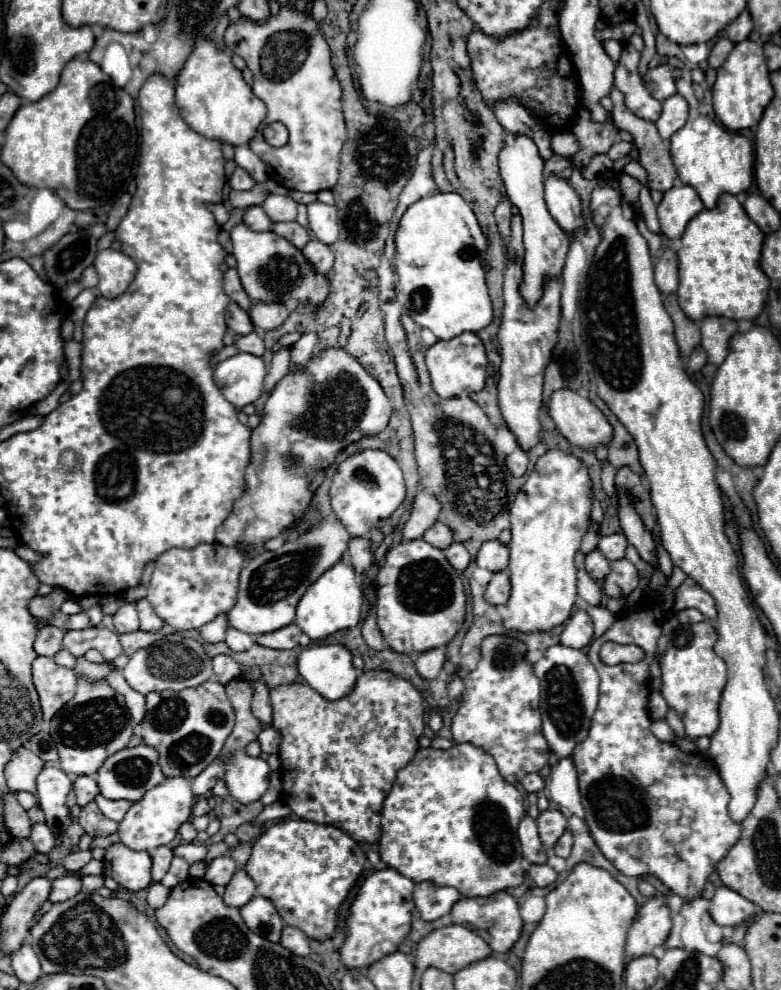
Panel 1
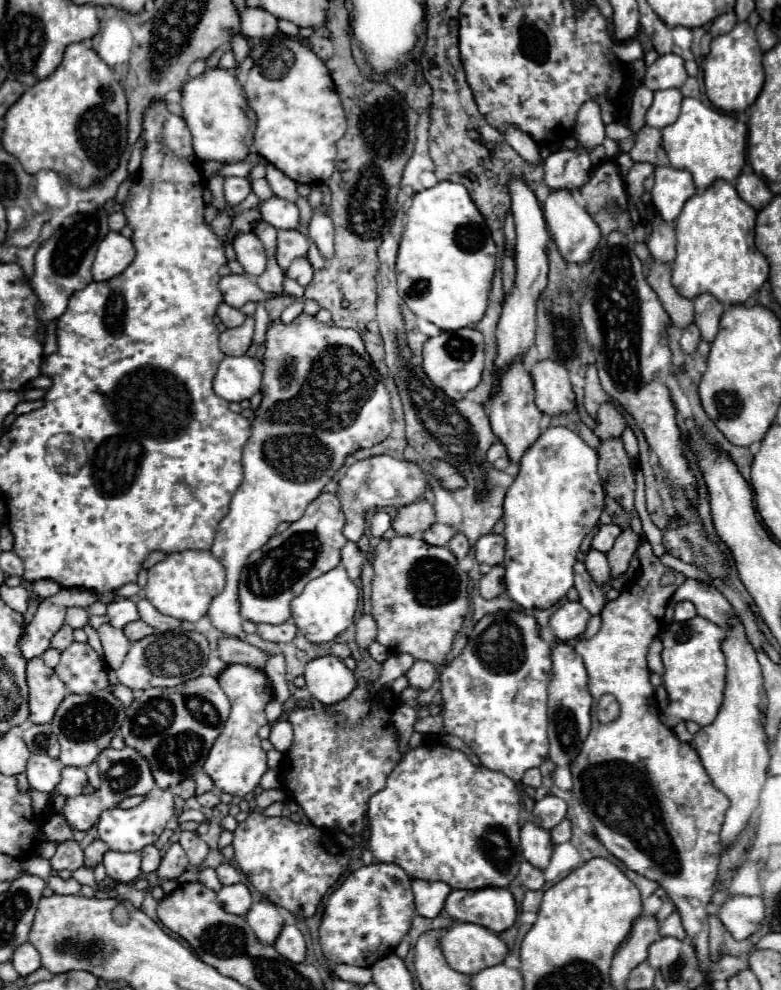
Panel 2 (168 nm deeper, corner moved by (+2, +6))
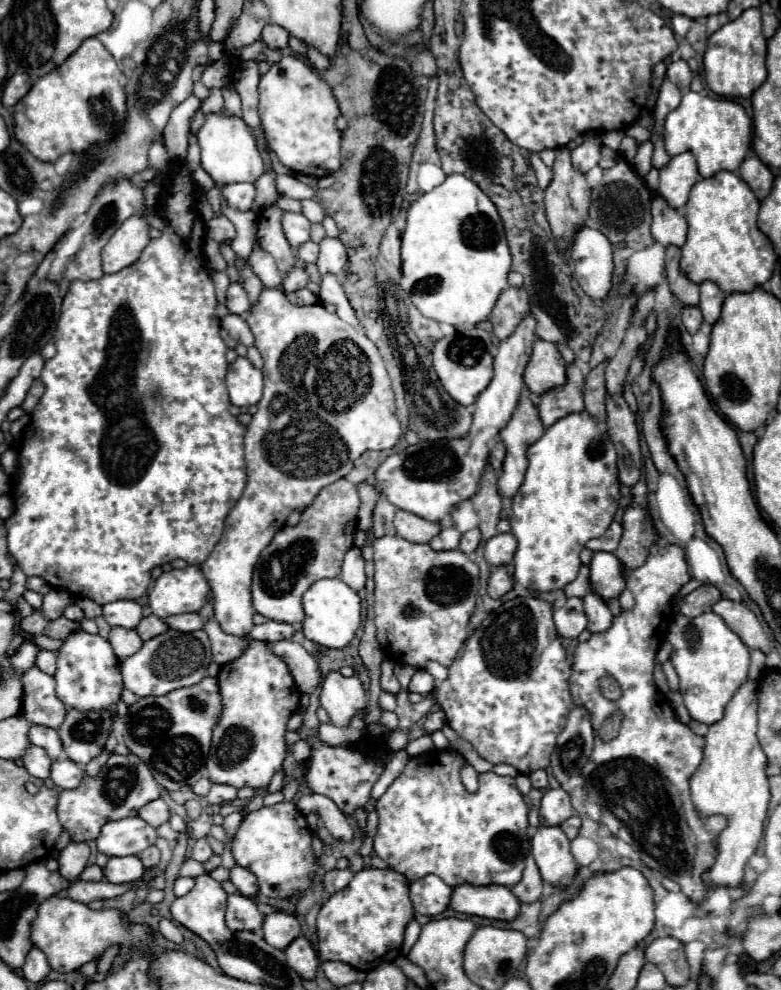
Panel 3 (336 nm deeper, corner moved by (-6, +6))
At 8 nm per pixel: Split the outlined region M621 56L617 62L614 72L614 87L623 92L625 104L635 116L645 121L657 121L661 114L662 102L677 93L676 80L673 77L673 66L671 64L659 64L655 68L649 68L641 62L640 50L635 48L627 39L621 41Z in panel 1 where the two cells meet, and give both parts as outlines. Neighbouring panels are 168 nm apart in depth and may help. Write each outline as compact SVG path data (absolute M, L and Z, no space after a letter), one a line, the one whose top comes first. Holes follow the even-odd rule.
M627 39L620 43L623 50L614 72L614 87L623 92L625 104L635 116L645 121L657 121L662 102L653 98L645 88L644 79L638 69L640 50Z
M641 62L638 69L644 79L645 88L653 98L663 102L677 93L676 80L672 74L674 68L671 64L659 64L655 68L649 68Z

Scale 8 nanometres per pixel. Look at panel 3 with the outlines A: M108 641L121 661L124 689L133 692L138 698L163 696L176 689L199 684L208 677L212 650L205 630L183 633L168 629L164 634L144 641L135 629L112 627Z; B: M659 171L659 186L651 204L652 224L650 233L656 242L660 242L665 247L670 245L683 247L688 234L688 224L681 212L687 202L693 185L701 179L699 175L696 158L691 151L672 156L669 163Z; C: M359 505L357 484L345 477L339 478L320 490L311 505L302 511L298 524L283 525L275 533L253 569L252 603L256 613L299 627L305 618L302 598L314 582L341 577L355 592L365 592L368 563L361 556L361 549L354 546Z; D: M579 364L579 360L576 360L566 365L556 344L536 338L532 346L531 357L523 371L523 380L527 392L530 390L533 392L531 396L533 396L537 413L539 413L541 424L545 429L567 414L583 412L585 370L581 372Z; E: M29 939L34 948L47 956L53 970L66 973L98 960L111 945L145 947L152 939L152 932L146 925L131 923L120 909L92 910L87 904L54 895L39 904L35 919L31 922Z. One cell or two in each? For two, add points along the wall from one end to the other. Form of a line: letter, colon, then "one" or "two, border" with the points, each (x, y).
A: two, border (144, 641), (134, 653), (121, 661)
B: two, border (656, 194), (659, 194), (680, 211)
C: two, border (353, 545), (343, 556), (339, 572), (340, 576)
D: two, border (565, 364), (565, 382), (561, 385), (550, 387), (533, 397)
E: one

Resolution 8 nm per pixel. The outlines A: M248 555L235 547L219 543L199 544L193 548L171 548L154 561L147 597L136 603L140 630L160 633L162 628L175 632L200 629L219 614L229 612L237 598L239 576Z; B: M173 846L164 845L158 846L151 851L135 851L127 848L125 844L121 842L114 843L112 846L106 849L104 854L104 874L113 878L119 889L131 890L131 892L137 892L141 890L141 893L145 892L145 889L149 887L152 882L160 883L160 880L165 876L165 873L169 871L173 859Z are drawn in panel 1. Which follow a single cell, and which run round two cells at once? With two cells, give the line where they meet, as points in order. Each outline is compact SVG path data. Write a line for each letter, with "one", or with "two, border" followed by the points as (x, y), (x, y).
A: two, border (146, 598), (155, 612), (166, 625)
B: two, border (148, 851), (147, 853), (151, 860), (150, 876), (152, 881)

